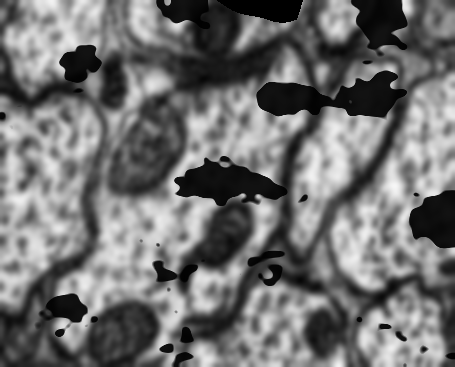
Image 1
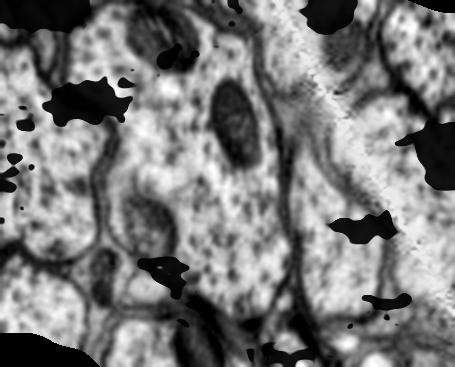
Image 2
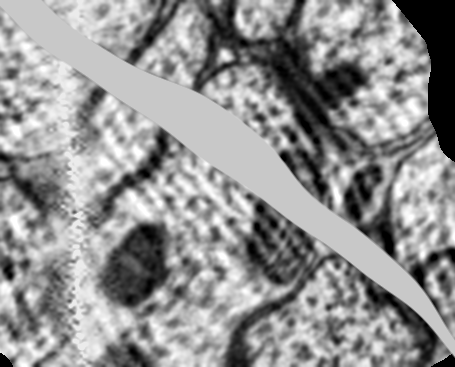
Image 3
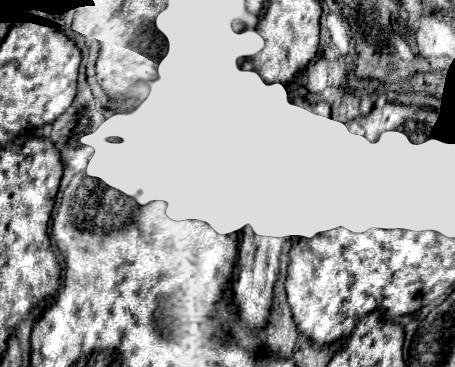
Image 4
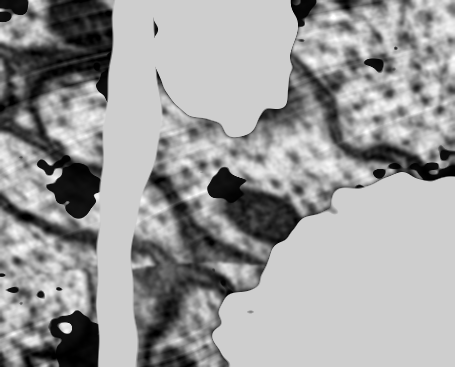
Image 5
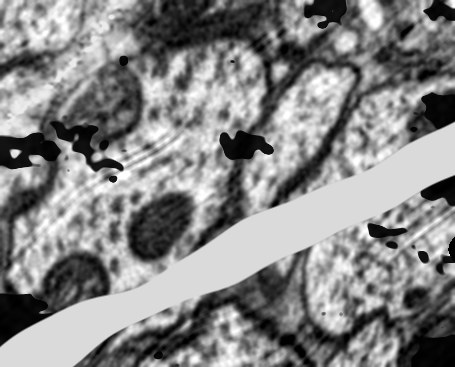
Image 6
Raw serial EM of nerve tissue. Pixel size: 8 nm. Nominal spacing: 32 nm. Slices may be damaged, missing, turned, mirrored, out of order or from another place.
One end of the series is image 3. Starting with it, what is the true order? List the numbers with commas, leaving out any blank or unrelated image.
3, 4, 1, 6, 5, 2

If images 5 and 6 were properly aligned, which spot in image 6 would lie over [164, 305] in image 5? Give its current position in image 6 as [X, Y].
[273, 317]

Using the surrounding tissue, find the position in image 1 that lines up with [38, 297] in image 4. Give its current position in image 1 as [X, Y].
[62, 259]

